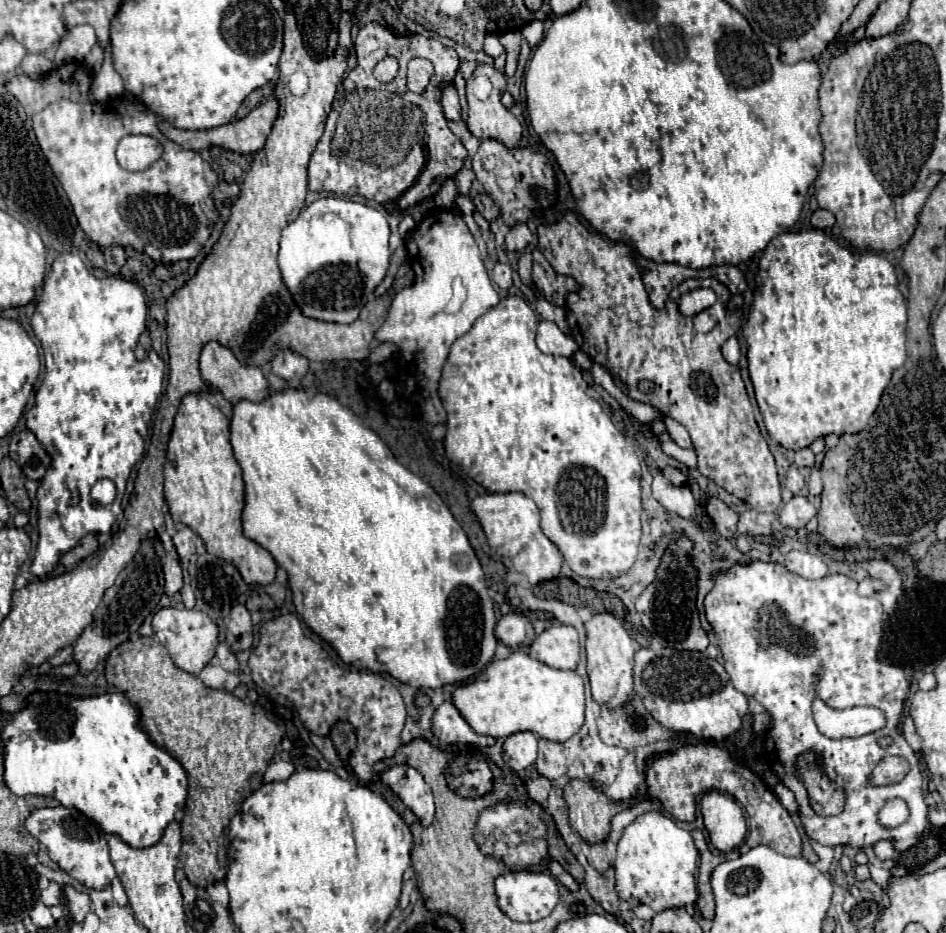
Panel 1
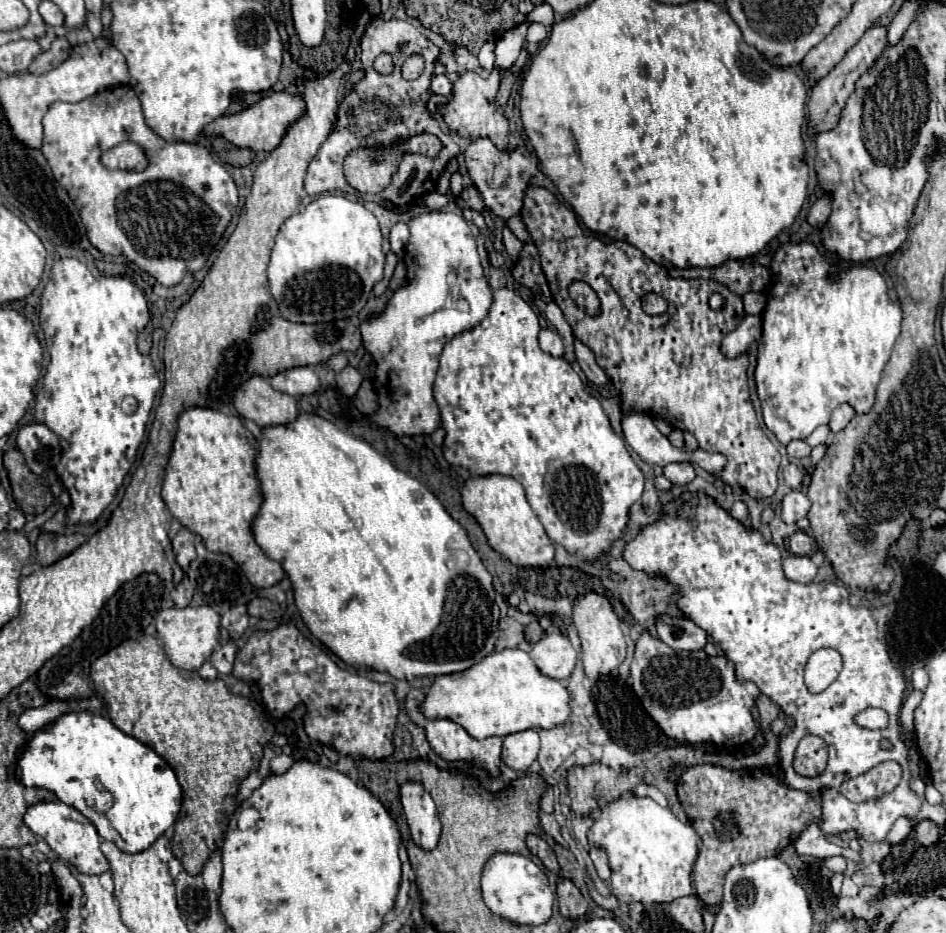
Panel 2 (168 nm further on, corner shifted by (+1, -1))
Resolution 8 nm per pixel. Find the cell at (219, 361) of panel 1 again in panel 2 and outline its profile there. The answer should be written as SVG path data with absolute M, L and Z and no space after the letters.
M259 375L245 381L241 385L241 391L235 391L235 407L237 407L241 417L245 417L249 421L255 421L259 427L273 427L273 425L281 425L281 423L291 423L301 413L299 401L295 397L275 391L271 387L269 379L259 377Z

